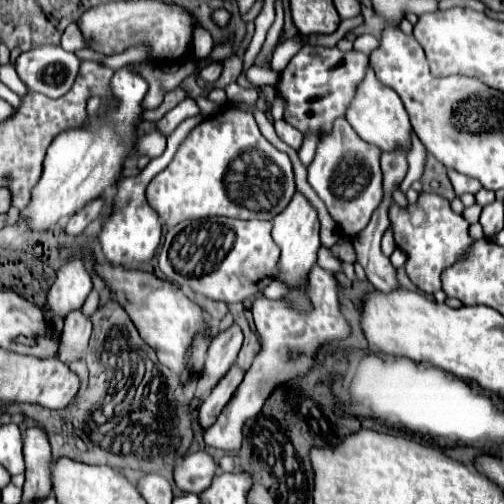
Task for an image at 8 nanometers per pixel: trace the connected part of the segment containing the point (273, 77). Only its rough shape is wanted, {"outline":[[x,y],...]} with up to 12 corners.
{"outline":[[266,67],[248,69],[254,85],[278,87],[280,73]]}

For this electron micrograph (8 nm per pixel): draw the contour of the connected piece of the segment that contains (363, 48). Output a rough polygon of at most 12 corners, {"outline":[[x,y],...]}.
{"outline":[[358,35],[354,51],[370,55],[378,47],[372,35]]}

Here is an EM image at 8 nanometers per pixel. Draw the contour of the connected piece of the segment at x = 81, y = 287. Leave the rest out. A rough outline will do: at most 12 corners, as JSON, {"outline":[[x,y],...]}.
{"outline":[[78,255],[60,269],[44,321],[54,325],[84,305],[92,281]]}

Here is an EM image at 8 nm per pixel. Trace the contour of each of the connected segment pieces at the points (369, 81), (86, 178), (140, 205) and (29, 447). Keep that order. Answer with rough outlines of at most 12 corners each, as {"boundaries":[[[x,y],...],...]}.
{"boundaries":[[[370,65],[346,119],[382,151],[410,149],[404,103]],[[112,77],[120,101],[48,147],[30,231],[106,193],[136,139],[148,83]],[[120,179],[100,231],[112,265],[146,263],[162,225],[146,201],[150,179]],[[42,429],[24,439],[26,481],[22,503],[46,499],[50,445]]]}

